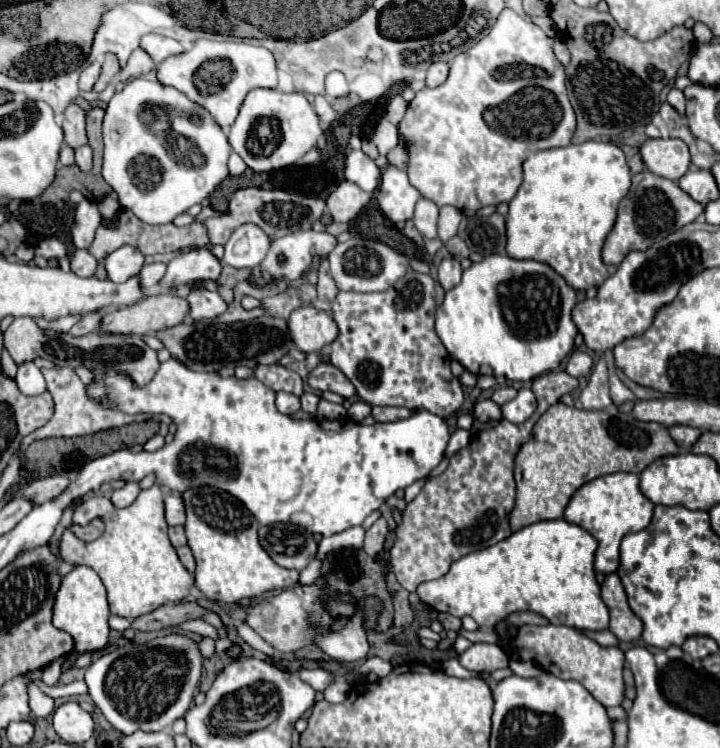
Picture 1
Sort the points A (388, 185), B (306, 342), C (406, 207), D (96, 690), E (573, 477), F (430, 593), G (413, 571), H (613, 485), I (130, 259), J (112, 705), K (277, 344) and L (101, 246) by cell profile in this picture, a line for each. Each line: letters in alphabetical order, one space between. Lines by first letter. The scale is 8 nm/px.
A C
B
D J
E
F
G
H
I
K
L

